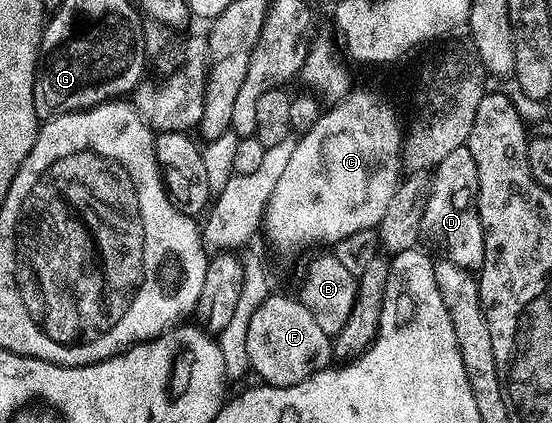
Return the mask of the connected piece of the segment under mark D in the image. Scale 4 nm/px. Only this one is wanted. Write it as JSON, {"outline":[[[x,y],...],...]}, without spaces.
{"outline":[[[465,146],[452,150],[447,157],[441,158],[441,162],[433,170],[420,224],[422,239],[427,239],[439,251],[440,257],[472,270],[482,268],[485,254],[479,212],[475,209],[476,194],[477,162],[473,162],[473,154],[469,154]]]}

